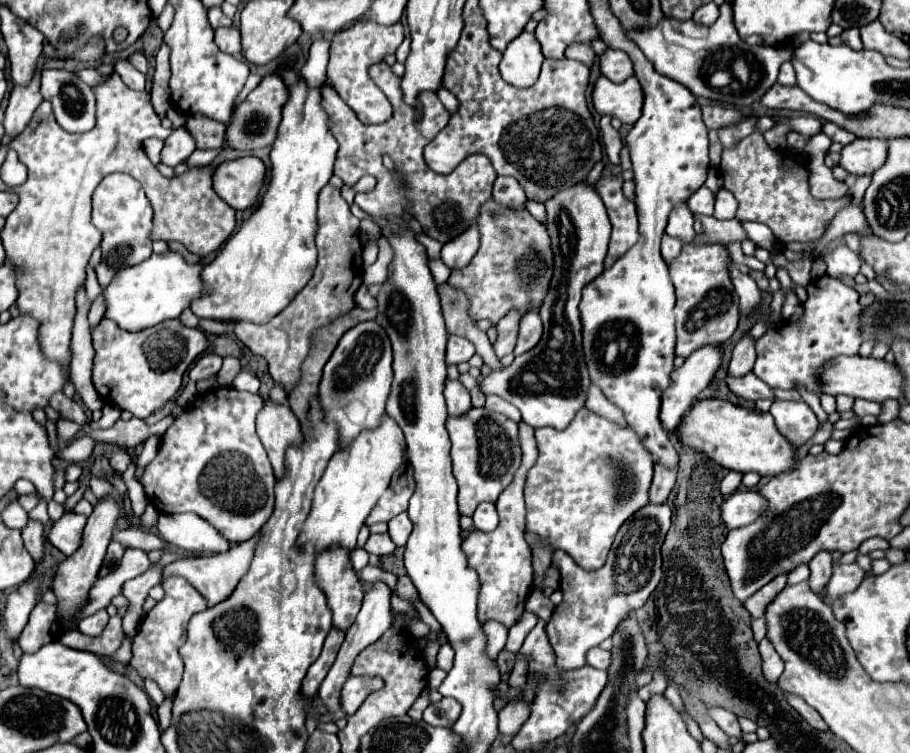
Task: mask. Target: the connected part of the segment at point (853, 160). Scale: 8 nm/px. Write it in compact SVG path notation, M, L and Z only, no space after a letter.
M856 138L842 148L840 166L852 176L874 174L884 162L888 152L888 140L884 138Z

